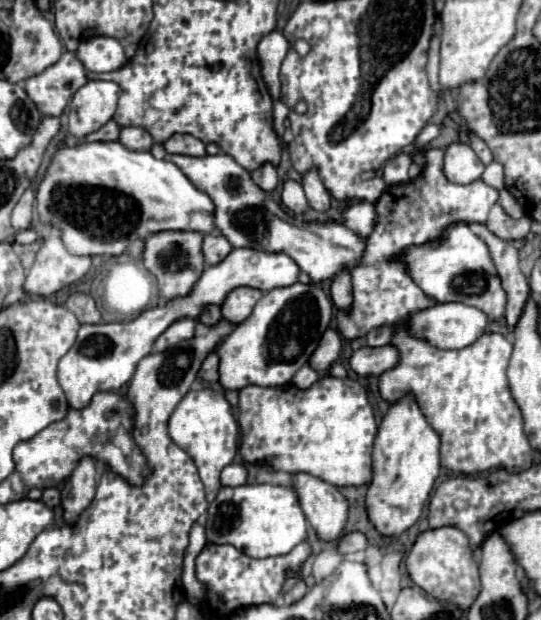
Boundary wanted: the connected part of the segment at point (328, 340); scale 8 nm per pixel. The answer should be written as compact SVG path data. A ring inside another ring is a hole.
M327 328L319 340L319 346L315 348L313 356L309 358L309 366L313 370L317 370L321 376L325 376L329 372L329 368L337 362L339 354L341 354L339 332L333 328Z

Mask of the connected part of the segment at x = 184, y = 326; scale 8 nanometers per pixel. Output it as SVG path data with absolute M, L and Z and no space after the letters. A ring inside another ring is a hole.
M179 318L175 320L153 344L155 352L165 352L169 348L173 348L177 342L187 340L189 336L193 336L193 328L195 328L195 320L193 318Z

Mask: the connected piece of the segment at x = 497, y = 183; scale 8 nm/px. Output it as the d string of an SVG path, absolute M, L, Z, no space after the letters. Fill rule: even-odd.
M491 162L491 164L485 168L481 180L483 180L487 186L491 186L491 188L501 190L501 188L505 186L505 184L503 184L503 168L501 168L501 164Z

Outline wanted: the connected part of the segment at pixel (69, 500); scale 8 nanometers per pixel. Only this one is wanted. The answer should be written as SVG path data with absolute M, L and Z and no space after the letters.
M83 458L61 490L61 506L63 506L65 524L75 524L81 512L91 504L95 496L95 480L97 480L95 460Z

